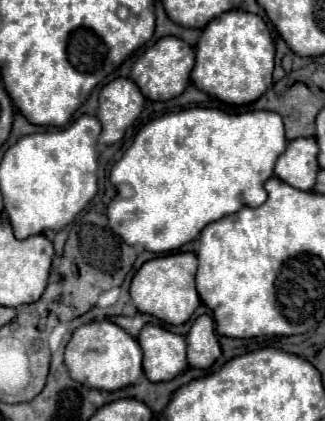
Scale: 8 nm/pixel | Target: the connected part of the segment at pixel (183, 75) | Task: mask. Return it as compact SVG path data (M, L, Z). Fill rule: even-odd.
M162 37L134 63L130 79L142 89L144 97L152 101L168 101L178 97L186 89L192 65L194 65L194 49L186 41L178 37Z

